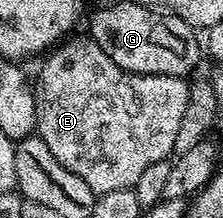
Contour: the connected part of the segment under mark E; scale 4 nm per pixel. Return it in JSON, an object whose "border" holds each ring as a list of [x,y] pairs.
{"border":[[[83,35],[65,39],[43,57],[44,65],[36,80],[34,76],[35,131],[42,142],[50,146],[54,158],[58,158],[66,170],[78,174],[78,178],[82,178],[92,192],[99,194],[123,188],[135,189],[146,166],[154,166],[154,162],[168,160],[173,155],[174,137],[178,135],[178,125],[186,110],[189,81],[183,76],[122,70],[109,58],[106,50],[92,40],[91,35]]]}

